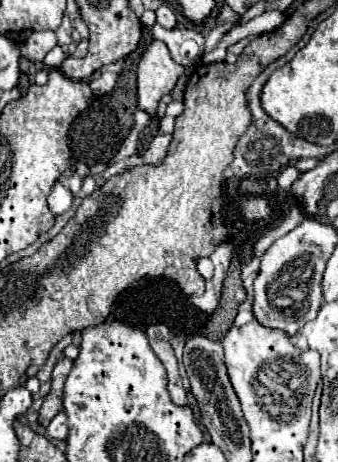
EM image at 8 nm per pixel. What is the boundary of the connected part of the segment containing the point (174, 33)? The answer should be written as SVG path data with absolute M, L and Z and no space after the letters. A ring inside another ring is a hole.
M160 25L152 27L152 37L162 39L176 63L192 67L204 55L204 37L190 29L164 29Z

